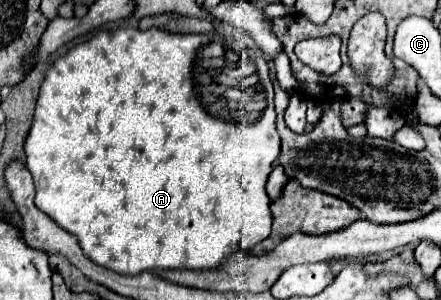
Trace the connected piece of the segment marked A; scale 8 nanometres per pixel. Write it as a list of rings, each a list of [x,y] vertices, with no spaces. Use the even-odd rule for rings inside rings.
[[[120,27],[116,31],[98,31],[92,39],[88,41],[82,41],[78,43],[76,47],[72,47],[66,55],[58,57],[46,71],[44,75],[44,81],[40,85],[40,95],[38,95],[38,101],[36,101],[36,109],[34,109],[34,119],[32,119],[32,125],[30,125],[30,131],[28,131],[28,137],[24,141],[24,153],[26,153],[26,169],[32,173],[34,177],[34,185],[36,185],[36,207],[40,211],[44,211],[48,217],[52,217],[64,231],[76,235],[76,239],[80,241],[80,247],[82,251],[86,253],[86,257],[90,257],[96,265],[102,265],[106,269],[112,269],[116,273],[128,273],[128,275],[138,275],[142,271],[158,271],[158,269],[210,269],[210,267],[218,267],[224,263],[224,257],[232,255],[234,251],[242,249],[242,251],[248,251],[252,249],[256,243],[264,241],[272,229],[272,213],[270,213],[270,199],[266,195],[266,179],[272,171],[272,163],[276,161],[276,157],[280,155],[280,137],[276,133],[276,127],[274,127],[274,119],[276,119],[276,113],[274,113],[274,89],[272,89],[272,83],[270,83],[270,77],[268,77],[268,69],[266,69],[266,63],[264,61],[258,61],[256,55],[244,55],[244,47],[238,47],[236,45],[236,39],[224,39],[222,35],[216,35],[216,33],[166,33],[162,29],[148,29],[148,31],[140,31],[140,29],[132,29],[132,27]]]

